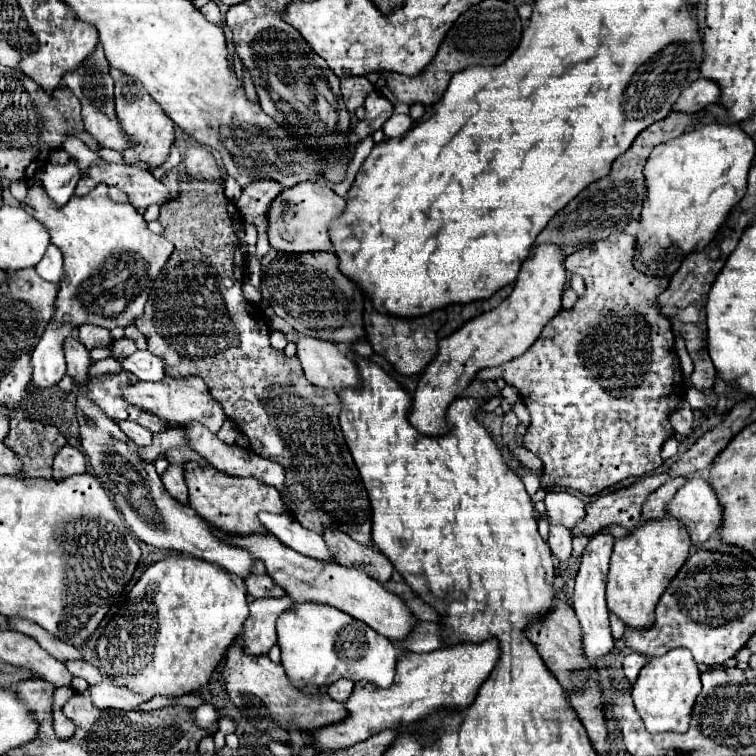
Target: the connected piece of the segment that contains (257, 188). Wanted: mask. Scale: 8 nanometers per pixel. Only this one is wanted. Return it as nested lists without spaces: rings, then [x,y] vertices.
[[[259,179],[249,183],[247,187],[243,187],[243,195],[237,201],[237,209],[241,211],[241,217],[247,223],[253,223],[259,231],[259,241],[257,241],[257,251],[255,251],[255,259],[261,261],[269,247],[267,235],[265,235],[265,215],[267,215],[267,205],[273,201],[273,197],[277,197],[283,191],[283,185],[275,179]]]

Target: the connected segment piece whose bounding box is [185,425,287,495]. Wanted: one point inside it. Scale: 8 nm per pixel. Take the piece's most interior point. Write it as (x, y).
(235, 461)

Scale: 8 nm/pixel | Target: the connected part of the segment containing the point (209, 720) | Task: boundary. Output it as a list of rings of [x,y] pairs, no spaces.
[[[201,705],[201,707],[195,707],[195,709],[191,709],[193,711],[193,719],[195,719],[195,723],[199,725],[199,727],[203,727],[205,731],[209,731],[209,735],[213,735],[215,733],[215,721],[219,719],[219,713],[217,713],[217,709],[213,707],[213,705]]]

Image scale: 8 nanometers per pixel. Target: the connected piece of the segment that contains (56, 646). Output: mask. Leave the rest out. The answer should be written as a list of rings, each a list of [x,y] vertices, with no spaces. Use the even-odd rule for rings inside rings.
[[[9,619],[9,629],[15,629],[19,633],[25,633],[25,635],[33,637],[45,651],[49,651],[61,663],[67,663],[67,661],[83,661],[83,655],[79,653],[77,647],[71,647],[71,645],[67,645],[67,643],[51,637],[45,629],[41,629],[39,625],[35,625],[31,621]]]

